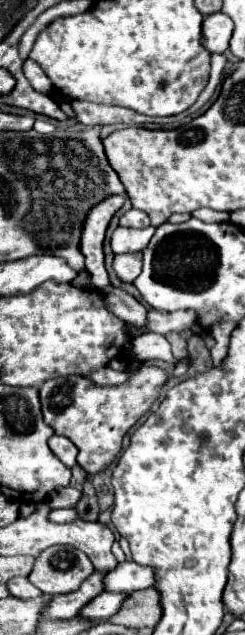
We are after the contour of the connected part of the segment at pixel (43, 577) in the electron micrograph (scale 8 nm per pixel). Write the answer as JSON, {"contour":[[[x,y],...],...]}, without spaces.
{"contour":[[[51,546],[35,558],[29,580],[43,594],[55,596],[77,590],[93,570],[91,560],[81,550],[71,546]]]}

